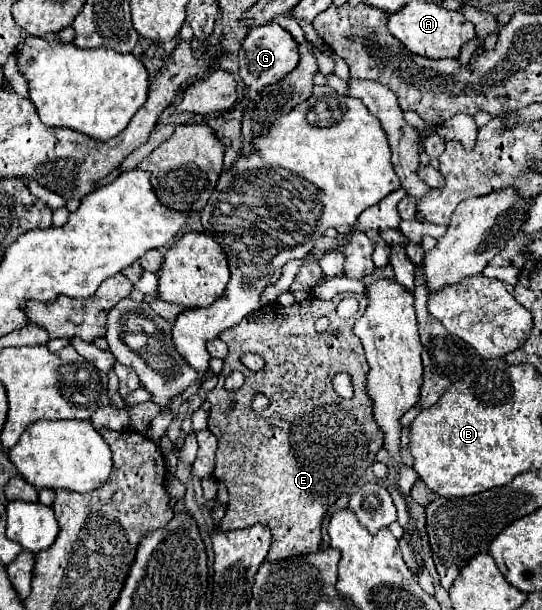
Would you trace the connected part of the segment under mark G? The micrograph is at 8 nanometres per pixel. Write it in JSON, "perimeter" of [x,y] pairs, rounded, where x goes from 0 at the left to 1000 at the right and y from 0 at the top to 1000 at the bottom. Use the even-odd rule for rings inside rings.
{"perimeter":[[[491,39],[458,52],[458,59],[446,69],[439,95],[443,95],[443,128],[458,144],[480,151],[487,141],[498,141],[502,134],[528,128],[554,102],[554,85],[550,69],[539,62],[531,49],[524,49],[513,39]]]}

